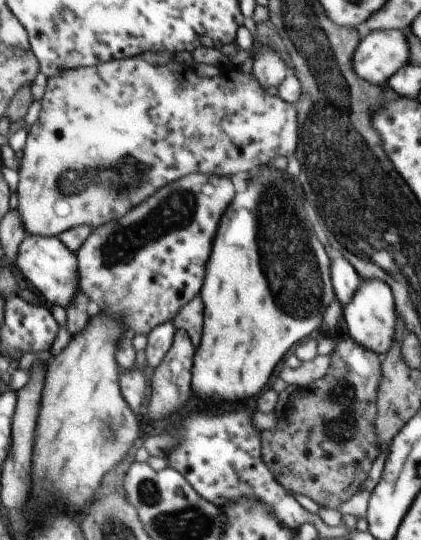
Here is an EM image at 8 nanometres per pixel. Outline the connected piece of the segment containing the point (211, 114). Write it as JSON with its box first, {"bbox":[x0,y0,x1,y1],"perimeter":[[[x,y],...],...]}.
{"bbox":[18,57,299,237],"perimeter":[[[132,57],[125,59],[109,60],[97,64],[96,66],[87,66],[65,70],[59,76],[46,78],[45,92],[43,98],[39,100],[42,108],[38,120],[31,124],[31,129],[27,134],[27,144],[25,144],[22,153],[19,173],[18,197],[19,214],[23,228],[28,235],[43,237],[59,237],[59,234],[75,228],[77,226],[89,226],[93,230],[103,224],[115,222],[131,212],[135,206],[145,202],[158,192],[163,186],[188,176],[189,174],[215,174],[215,176],[227,176],[237,179],[240,175],[248,174],[259,169],[261,166],[267,166],[271,160],[278,156],[289,158],[295,155],[297,144],[299,144],[299,122],[296,106],[285,102],[277,96],[267,94],[265,89],[257,78],[245,72],[241,72],[239,82],[231,80],[223,71],[214,78],[199,78],[194,69],[189,66],[183,67],[181,74],[173,74],[166,66],[151,66],[141,57]]]}

